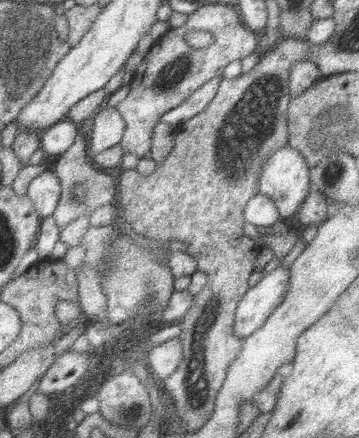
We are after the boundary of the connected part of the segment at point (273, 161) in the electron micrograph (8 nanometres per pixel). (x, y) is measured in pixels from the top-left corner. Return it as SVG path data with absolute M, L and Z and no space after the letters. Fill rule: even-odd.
M289 144L279 148L277 152L273 152L267 162L263 164L263 170L259 174L259 192L267 196L269 200L273 200L273 204L277 206L277 212L281 214L281 218L287 222L287 218L299 210L301 202L307 198L307 194L311 192L311 176L309 176L309 166L305 164L305 158L301 156L299 150L291 148Z

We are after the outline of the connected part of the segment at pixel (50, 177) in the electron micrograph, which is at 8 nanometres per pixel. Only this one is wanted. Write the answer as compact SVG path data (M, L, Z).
M47 170L35 176L27 188L27 196L33 202L41 220L53 216L57 208L57 200L61 198L61 188L59 188L59 180L55 178L55 172Z

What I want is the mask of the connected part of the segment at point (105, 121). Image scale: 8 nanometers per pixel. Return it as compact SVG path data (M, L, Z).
M101 106L99 114L95 116L93 122L93 132L91 132L91 142L89 142L89 150L87 156L97 156L103 150L115 146L121 142L123 132L125 132L125 120L121 118L121 112L117 112L117 108L107 108Z

